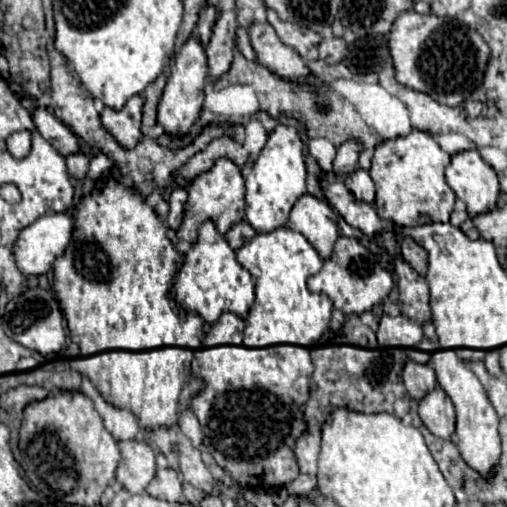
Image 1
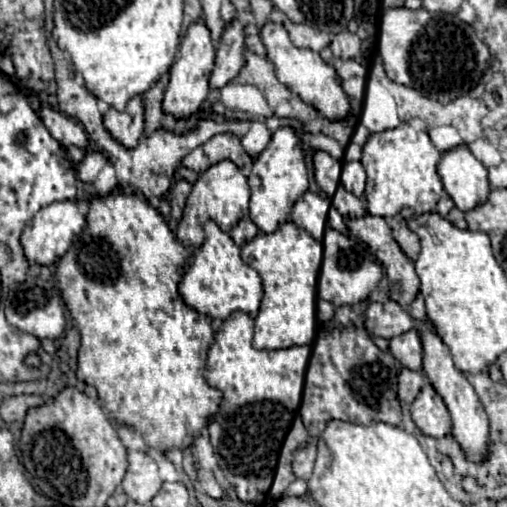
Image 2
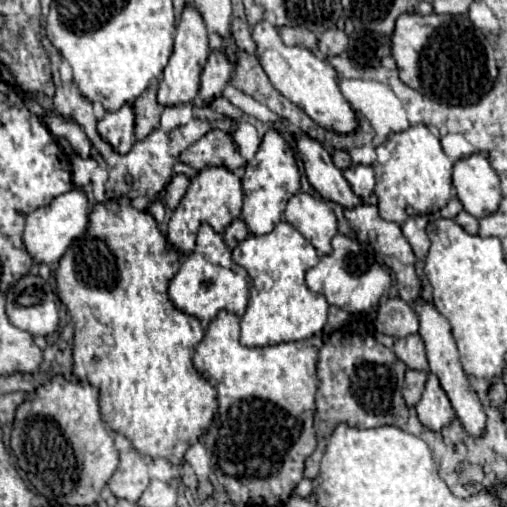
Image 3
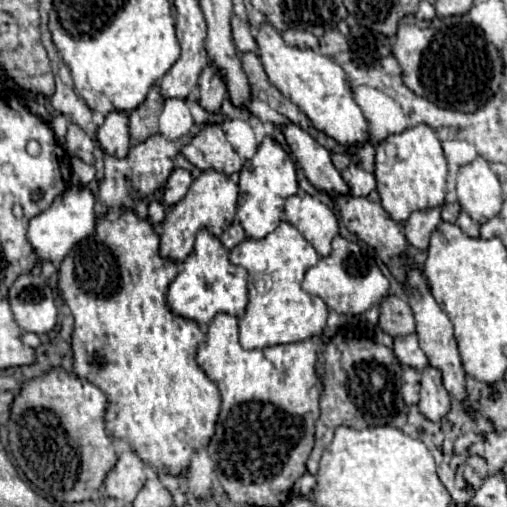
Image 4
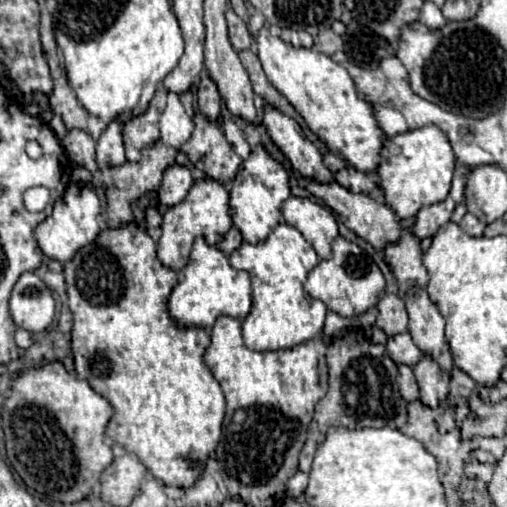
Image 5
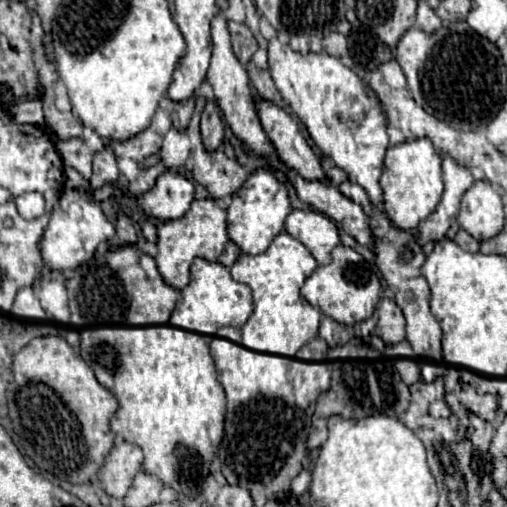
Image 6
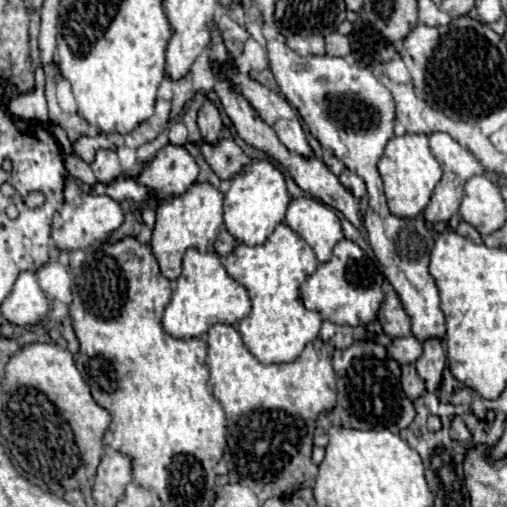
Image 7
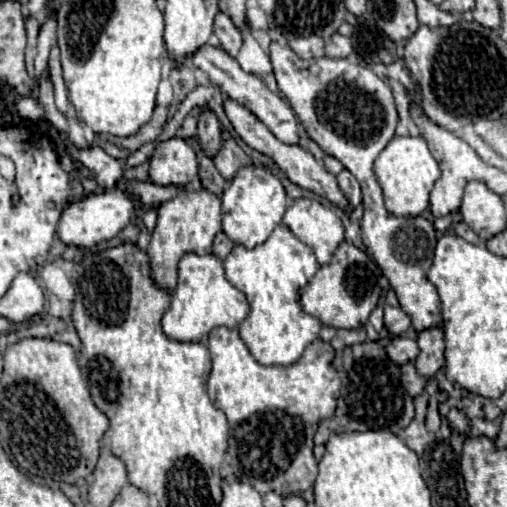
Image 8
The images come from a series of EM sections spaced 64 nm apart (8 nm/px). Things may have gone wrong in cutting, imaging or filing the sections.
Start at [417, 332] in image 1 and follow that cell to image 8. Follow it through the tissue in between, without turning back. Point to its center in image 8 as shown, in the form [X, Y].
[397, 322]

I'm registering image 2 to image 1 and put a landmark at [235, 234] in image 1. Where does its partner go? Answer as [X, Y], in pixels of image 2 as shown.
[240, 230]

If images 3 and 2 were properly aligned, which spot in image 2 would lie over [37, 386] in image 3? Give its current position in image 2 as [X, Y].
[41, 387]

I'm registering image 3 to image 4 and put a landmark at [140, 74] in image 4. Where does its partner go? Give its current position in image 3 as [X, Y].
[140, 74]

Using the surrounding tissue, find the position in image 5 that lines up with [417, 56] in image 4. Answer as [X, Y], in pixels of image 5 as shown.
[420, 58]

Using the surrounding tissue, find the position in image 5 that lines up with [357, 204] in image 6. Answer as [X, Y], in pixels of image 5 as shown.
[356, 192]

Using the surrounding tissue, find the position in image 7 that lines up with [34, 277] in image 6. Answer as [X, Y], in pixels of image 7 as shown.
[36, 262]

